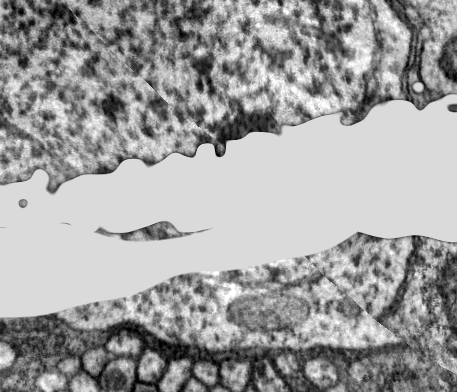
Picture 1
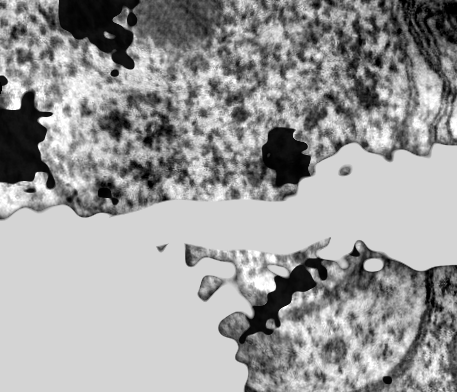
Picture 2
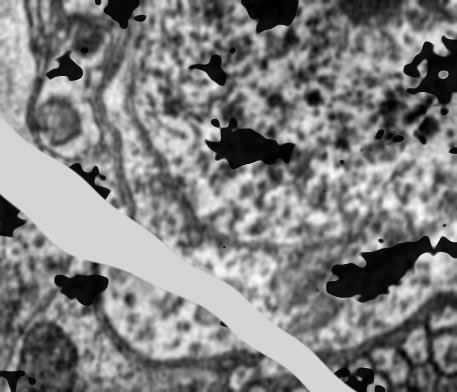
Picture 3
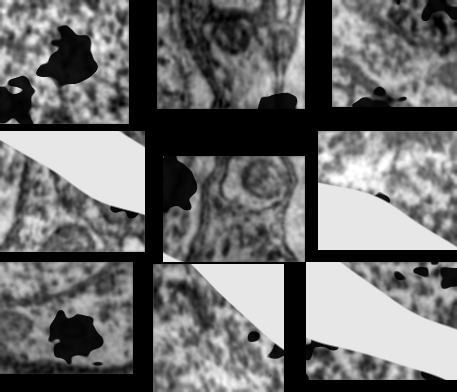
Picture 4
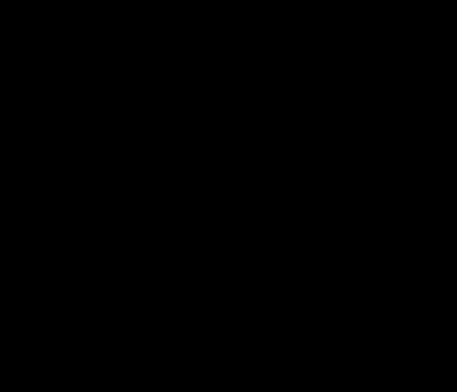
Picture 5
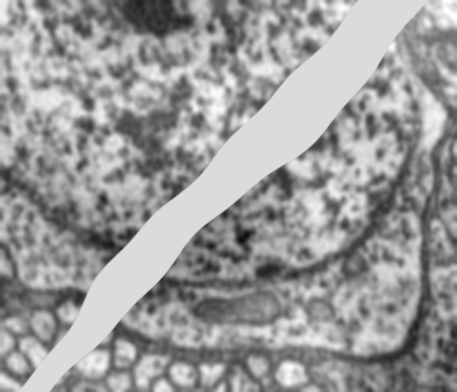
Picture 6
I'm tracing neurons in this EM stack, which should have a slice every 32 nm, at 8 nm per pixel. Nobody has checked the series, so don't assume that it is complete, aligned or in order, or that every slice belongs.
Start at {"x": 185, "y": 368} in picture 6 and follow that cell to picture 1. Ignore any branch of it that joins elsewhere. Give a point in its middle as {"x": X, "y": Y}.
{"x": 208, "y": 373}

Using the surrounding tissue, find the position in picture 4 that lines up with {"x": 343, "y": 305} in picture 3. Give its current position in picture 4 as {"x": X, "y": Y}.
{"x": 435, "y": 73}

